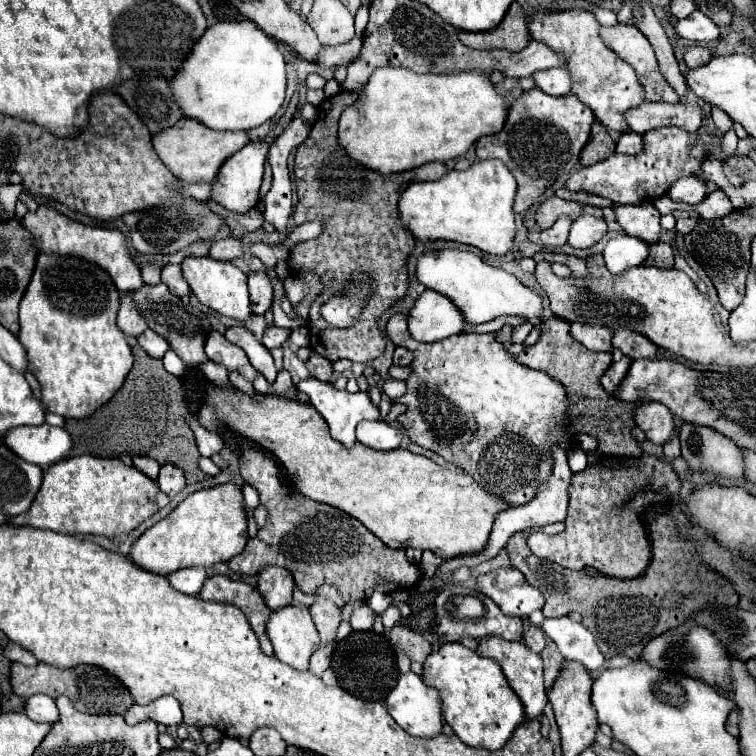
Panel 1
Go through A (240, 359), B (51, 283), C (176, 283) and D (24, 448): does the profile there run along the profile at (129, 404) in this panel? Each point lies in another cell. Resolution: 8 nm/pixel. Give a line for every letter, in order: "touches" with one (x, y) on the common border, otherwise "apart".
A: apart
B: touches (113, 396)
C: apart
D: touches (71, 439)

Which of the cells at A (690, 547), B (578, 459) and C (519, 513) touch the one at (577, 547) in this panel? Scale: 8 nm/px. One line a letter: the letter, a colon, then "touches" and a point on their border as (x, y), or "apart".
A: touches (547, 558)
B: touches (580, 471)
C: touches (568, 497)

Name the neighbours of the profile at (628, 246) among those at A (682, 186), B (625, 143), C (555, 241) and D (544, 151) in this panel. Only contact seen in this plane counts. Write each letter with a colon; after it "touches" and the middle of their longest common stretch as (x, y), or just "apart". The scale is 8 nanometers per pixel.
A: apart
B: apart
C: apart
D: apart

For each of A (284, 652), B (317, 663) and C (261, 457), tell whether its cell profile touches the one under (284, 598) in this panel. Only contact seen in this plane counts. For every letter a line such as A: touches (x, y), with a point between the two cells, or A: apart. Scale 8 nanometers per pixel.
A: touches (282, 607)
B: apart
C: touches (278, 566)

